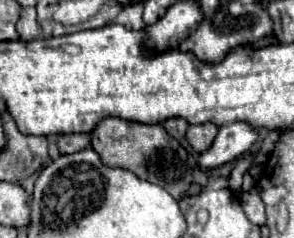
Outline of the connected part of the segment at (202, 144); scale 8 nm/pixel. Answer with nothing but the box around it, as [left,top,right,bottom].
[187,122,217,154]

